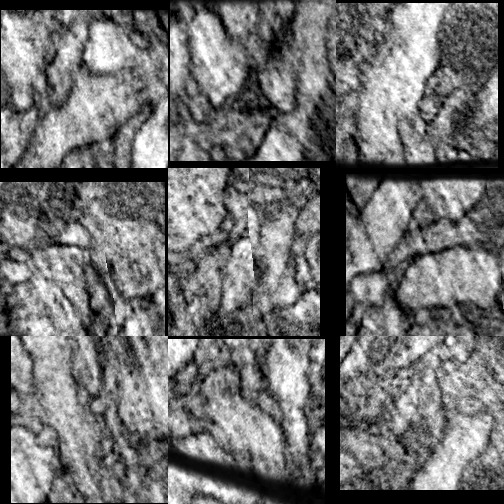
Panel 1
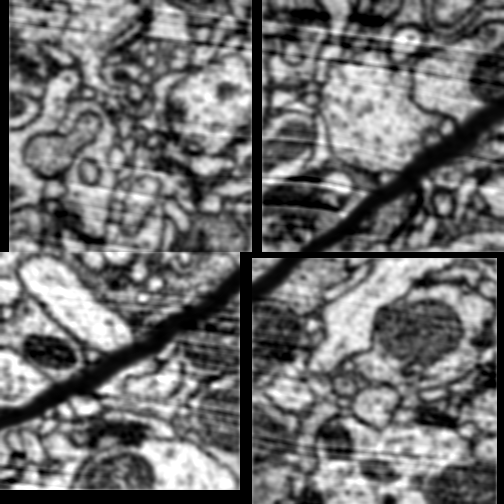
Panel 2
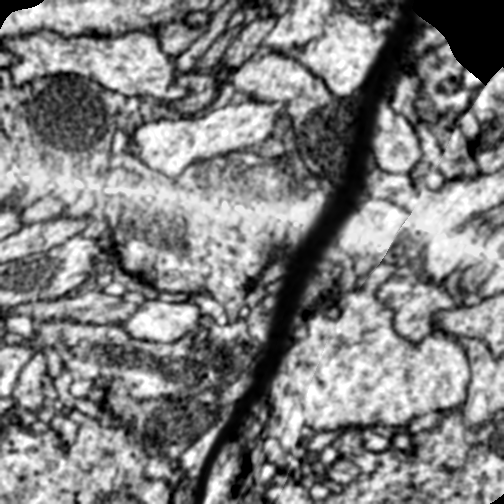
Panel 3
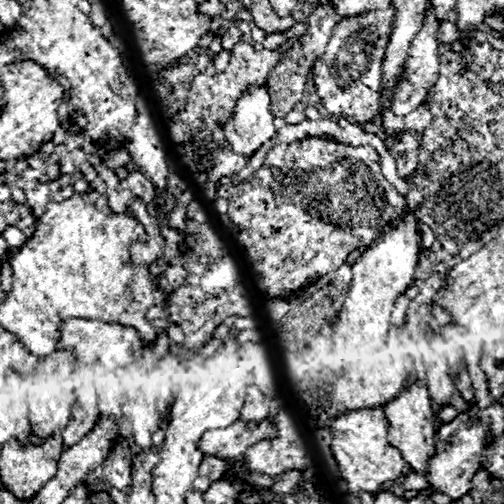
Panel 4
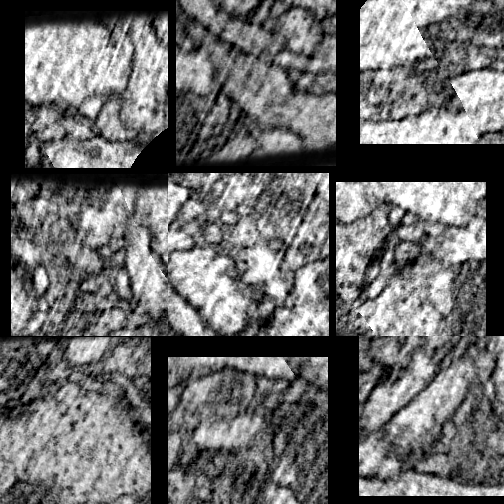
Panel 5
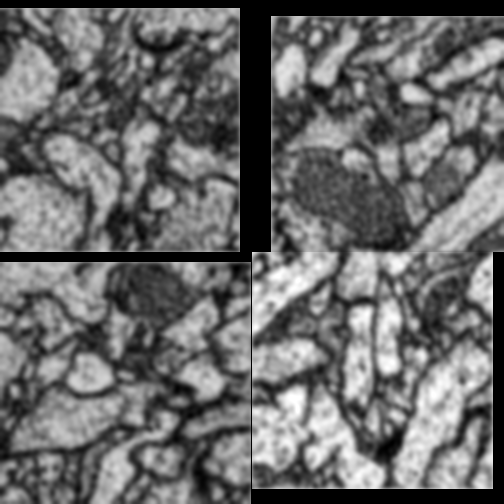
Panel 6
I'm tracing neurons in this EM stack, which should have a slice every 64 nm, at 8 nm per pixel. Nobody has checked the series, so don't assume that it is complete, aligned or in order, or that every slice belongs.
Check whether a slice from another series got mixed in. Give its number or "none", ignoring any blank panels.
2

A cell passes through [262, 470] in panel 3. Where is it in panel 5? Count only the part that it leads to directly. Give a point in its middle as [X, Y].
[120, 280]

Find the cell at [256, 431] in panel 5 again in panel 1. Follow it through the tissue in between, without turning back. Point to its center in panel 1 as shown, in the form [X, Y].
[406, 411]

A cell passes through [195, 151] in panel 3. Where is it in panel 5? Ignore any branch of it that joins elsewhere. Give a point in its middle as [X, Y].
[473, 104]

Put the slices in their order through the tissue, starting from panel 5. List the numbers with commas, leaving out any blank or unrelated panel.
5, 6, 1, 4, 3

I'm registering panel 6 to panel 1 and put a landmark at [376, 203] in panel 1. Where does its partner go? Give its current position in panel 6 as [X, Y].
[184, 374]

